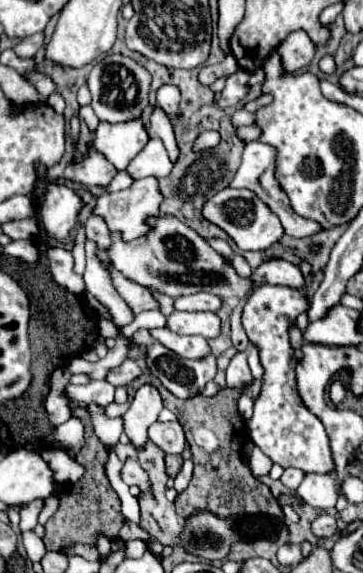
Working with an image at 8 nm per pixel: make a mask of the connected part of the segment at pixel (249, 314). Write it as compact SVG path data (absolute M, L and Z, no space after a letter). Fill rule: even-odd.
M257 286L247 304L243 306L243 326L249 340L259 346L261 364L265 368L263 390L255 400L255 410L247 426L251 430L251 440L257 444L275 464L283 468L299 468L303 472L331 474L335 472L335 462L331 458L329 436L321 420L303 406L295 382L295 352L289 342L289 324L307 310L307 296L299 290L287 286Z

